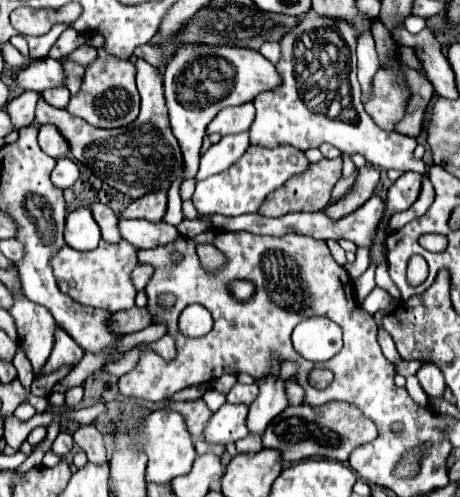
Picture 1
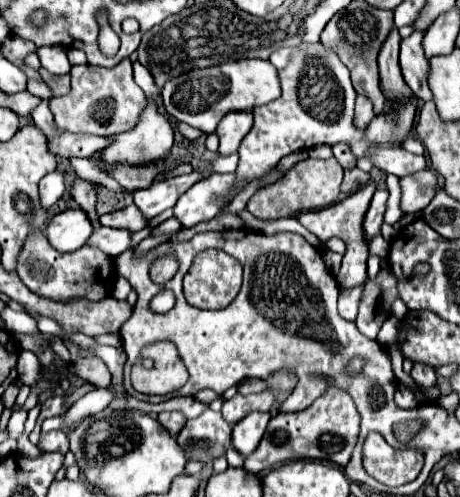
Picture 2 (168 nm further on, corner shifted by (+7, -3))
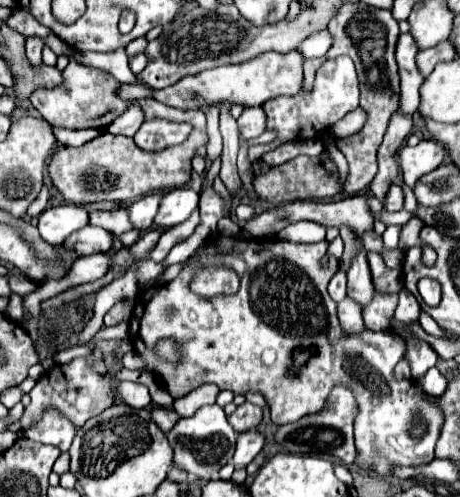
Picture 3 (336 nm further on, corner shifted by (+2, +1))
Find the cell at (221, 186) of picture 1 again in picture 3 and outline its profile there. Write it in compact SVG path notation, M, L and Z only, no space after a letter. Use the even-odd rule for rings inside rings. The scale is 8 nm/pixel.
M177 187L165 193L161 201L161 209L155 217L155 227L169 229L173 225L183 223L195 209L199 207L199 193L191 187Z

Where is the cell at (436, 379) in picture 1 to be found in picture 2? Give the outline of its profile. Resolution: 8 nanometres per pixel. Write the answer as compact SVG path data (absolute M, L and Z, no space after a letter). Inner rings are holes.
M414 363L412 367L412 379L422 385L422 387L432 387L436 383L436 373L434 373L434 367L432 365L426 365L426 363Z

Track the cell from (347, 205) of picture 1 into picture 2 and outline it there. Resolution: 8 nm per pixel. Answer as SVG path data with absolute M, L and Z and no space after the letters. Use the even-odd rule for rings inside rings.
M368 183L364 189L358 189L356 193L348 195L346 199L334 203L332 207L326 207L326 209L318 209L318 211L304 211L300 213L296 219L310 231L314 233L318 239L330 239L330 237L340 237L344 243L346 243L346 253L344 253L341 267L338 272L338 283L340 287L358 287L362 285L368 275L366 275L366 259L368 259L368 239L364 235L364 215L368 211L368 205L370 205L370 199L376 191L376 185L374 183Z

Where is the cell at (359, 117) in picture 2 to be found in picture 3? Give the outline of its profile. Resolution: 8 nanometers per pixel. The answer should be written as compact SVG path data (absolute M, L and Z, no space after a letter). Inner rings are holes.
M359 107L359 109L351 111L349 115L345 115L337 125L333 125L331 133L337 135L337 137L347 137L347 135L353 135L353 133L359 133L363 129L365 121L367 121L367 113L365 113L365 109Z

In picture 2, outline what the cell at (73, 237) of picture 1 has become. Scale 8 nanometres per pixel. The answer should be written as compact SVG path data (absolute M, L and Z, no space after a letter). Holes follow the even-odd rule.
M66 209L56 213L46 225L46 237L56 251L76 251L86 245L92 223L82 209Z

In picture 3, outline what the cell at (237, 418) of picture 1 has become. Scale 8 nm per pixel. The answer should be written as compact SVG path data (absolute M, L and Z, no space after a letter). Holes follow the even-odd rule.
M215 403L215 405L201 407L193 417L179 419L179 423L167 435L167 439L175 451L175 465L179 469L185 469L187 473L193 473L199 479L207 481L207 479L211 479L211 471L221 469L223 465L227 465L233 459L237 433L229 425L225 411Z

